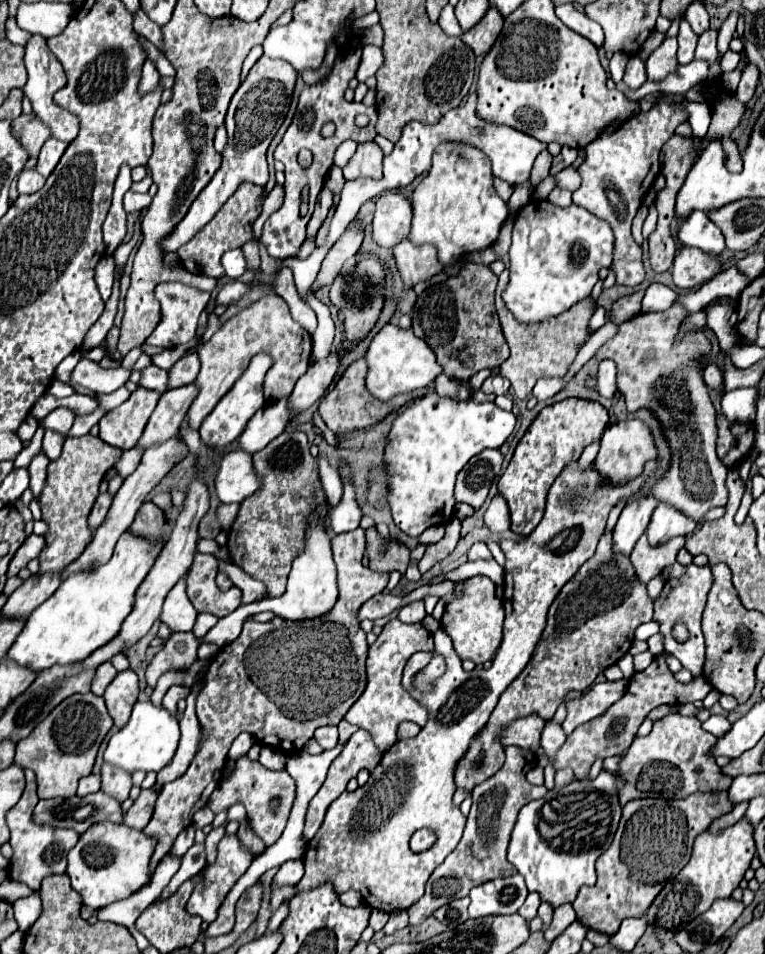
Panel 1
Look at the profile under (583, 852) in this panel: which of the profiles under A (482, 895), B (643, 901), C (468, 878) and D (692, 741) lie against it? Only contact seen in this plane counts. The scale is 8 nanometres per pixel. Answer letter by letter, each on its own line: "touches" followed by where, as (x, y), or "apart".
A: touches (524, 881)
B: touches (598, 857)
C: touches (513, 830)
D: touches (620, 787)

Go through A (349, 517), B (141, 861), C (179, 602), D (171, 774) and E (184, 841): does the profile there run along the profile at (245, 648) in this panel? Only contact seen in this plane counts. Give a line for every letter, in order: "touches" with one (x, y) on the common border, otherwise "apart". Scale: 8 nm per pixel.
A: touches (345, 532)
B: touches (153, 850)
C: apart
D: touches (201, 742)
E: touches (177, 836)

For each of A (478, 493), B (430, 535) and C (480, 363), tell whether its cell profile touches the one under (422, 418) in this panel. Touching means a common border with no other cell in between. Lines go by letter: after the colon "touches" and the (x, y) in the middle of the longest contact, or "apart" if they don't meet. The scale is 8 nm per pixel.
A: touches (464, 465)
B: touches (430, 526)
C: apart

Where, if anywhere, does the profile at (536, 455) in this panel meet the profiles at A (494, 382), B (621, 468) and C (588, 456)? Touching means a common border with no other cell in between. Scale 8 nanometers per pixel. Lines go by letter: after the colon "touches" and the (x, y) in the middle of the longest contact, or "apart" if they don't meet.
A: apart
B: touches (604, 432)
C: touches (585, 447)

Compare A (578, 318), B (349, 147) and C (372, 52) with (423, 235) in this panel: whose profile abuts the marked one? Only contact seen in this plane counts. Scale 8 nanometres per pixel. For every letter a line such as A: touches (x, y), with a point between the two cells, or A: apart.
A: touches (499, 230)
B: apart
C: apart

